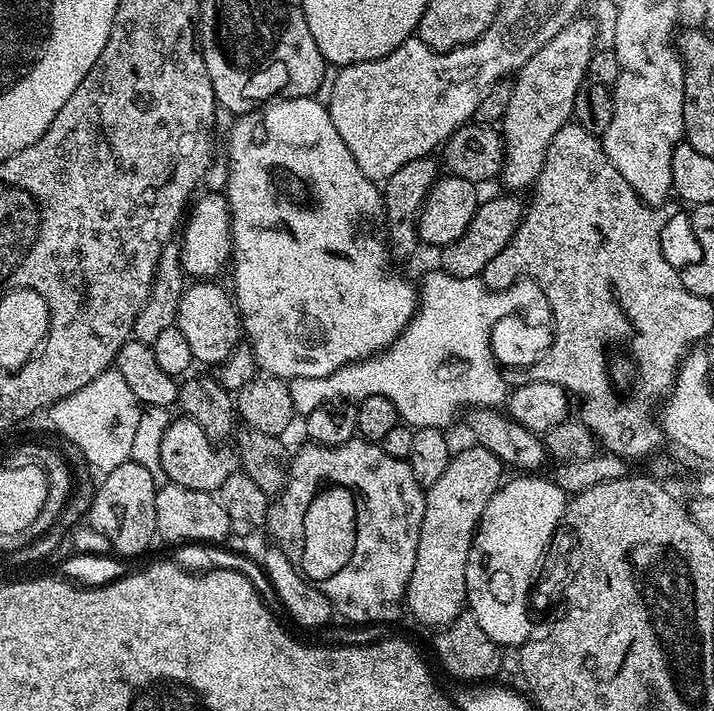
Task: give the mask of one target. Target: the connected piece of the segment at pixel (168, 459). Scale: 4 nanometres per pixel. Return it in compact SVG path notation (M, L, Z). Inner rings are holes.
M187 418L173 419L162 434L160 443L160 471L171 483L186 486L186 490L216 493L238 471L238 456L231 447L221 446L206 438L206 430L198 422Z

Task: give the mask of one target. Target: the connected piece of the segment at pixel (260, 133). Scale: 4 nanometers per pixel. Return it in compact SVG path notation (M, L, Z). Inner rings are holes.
M289 96L287 98L277 98L269 100L263 106L245 112L239 117L240 120L232 128L232 133L228 136L228 188L226 187L226 195L228 197L228 211L232 214L232 258L230 261L230 273L232 272L231 291L234 293L236 307L240 313L242 321L242 332L245 337L252 339L252 356L256 359L256 364L261 373L269 376L278 376L282 380L293 380L294 378L326 378L330 374L334 374L336 370L347 364L357 364L359 360L366 360L370 356L376 355L378 352L384 351L390 347L395 340L400 337L400 333L412 317L416 315L418 307L418 288L415 283L411 284L404 276L399 276L396 272L391 272L393 257L390 255L390 248L383 239L380 240L376 236L372 236L372 228L364 220L372 220L375 216L379 217L382 212L382 192L378 187L377 181L366 178L366 174L362 174L362 170L358 170L358 162L354 162L354 154L350 154L350 146L346 146L346 142L342 142L342 134L338 134L334 122L330 118L327 107L321 101L311 96Z

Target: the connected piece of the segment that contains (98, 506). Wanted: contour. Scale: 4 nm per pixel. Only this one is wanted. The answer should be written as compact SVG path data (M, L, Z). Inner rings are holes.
M128 459L103 479L104 481L99 481L93 494L90 526L110 538L115 555L140 556L151 546L152 540L157 539L154 510L157 477L152 476L150 470L138 466L138 462Z

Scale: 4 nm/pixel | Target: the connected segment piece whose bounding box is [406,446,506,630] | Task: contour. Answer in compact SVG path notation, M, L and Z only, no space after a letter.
M479 446L464 448L453 455L442 478L424 494L424 517L418 534L418 558L408 583L406 608L416 620L439 630L453 624L462 614L466 594L466 562L470 558L472 535L480 525L486 502L500 488L506 466L490 450Z

